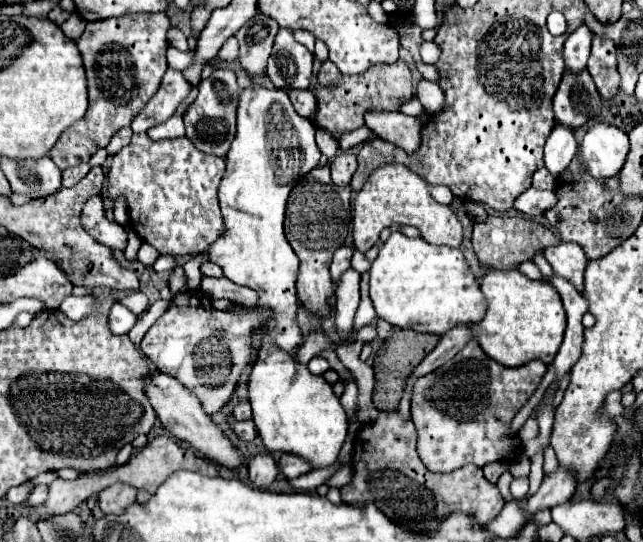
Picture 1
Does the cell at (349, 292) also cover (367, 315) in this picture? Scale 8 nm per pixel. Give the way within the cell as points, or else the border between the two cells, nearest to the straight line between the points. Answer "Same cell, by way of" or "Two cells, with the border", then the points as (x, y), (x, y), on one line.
Two cells, with the border (353, 338), (353, 322), (355, 320), (355, 316), (361, 301), (361, 274)

